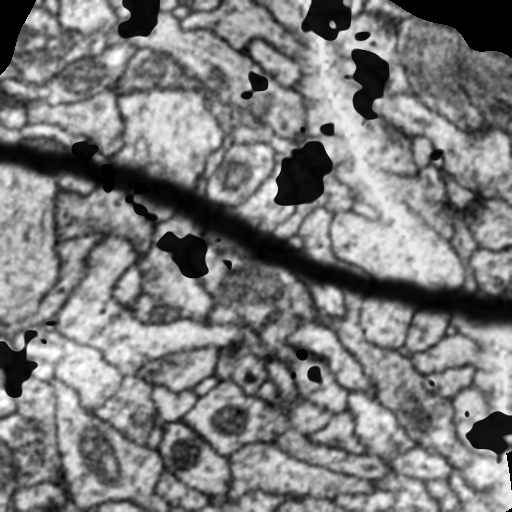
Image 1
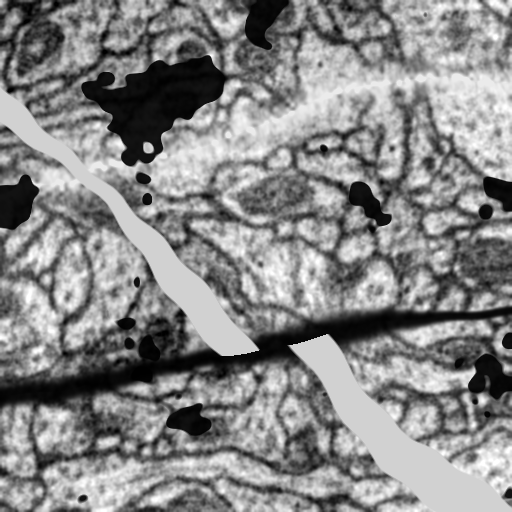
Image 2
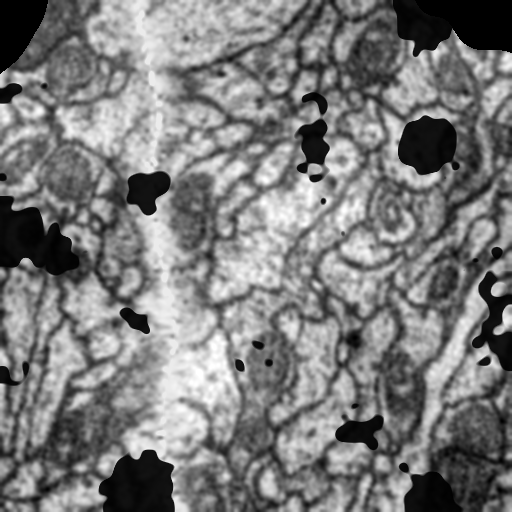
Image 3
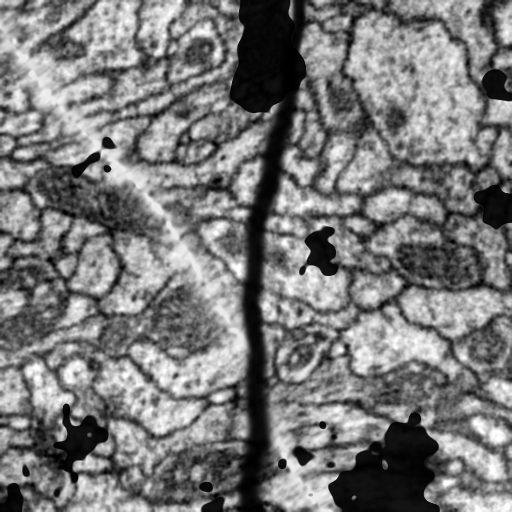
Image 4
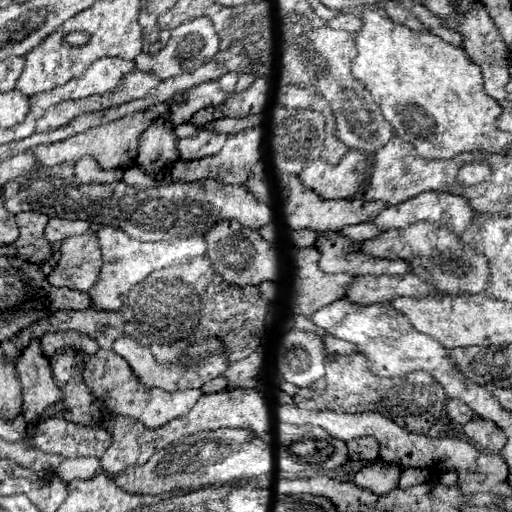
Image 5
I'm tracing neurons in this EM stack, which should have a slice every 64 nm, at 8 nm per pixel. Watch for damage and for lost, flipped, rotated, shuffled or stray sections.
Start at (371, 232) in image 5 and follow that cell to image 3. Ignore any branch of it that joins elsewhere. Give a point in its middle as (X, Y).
(331, 76)

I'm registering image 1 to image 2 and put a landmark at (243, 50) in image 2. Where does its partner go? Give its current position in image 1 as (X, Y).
(146, 435)

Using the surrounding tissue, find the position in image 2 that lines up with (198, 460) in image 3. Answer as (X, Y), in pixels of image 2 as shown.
(51, 326)

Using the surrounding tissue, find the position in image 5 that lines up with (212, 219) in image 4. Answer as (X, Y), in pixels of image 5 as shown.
(217, 220)

